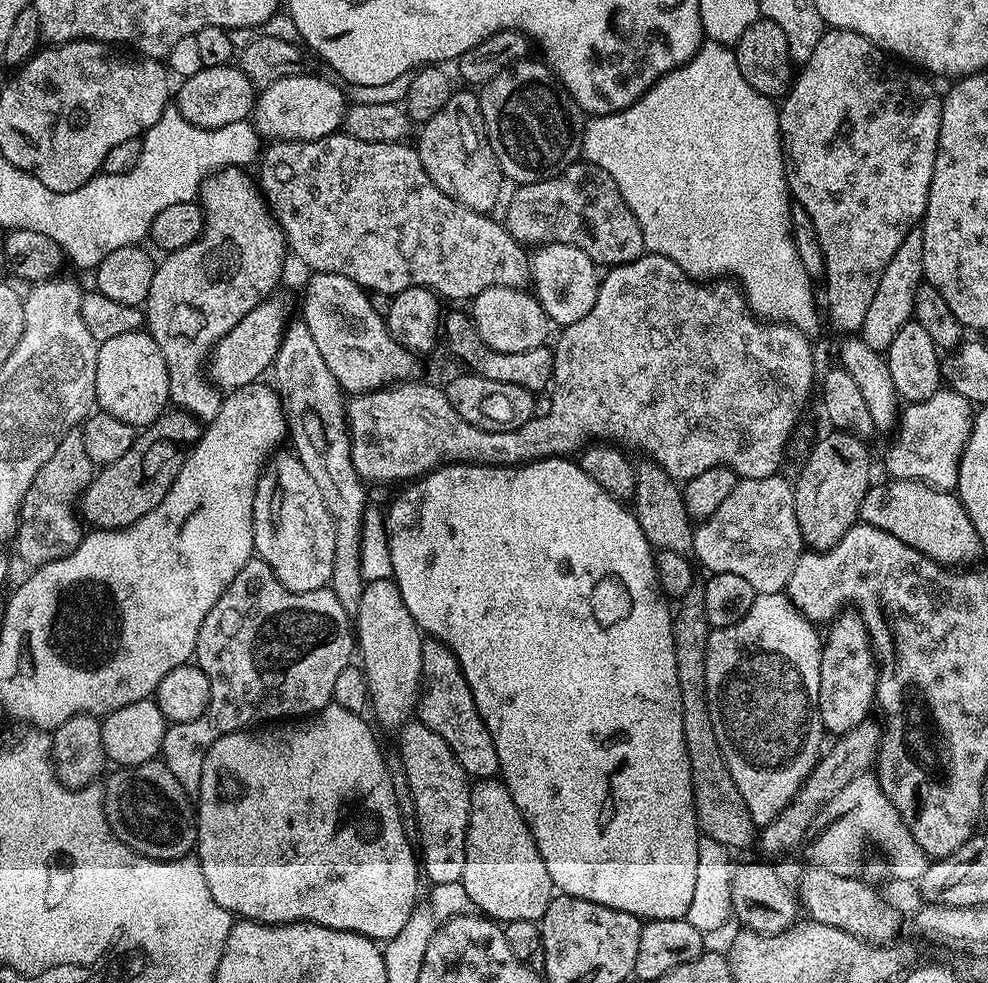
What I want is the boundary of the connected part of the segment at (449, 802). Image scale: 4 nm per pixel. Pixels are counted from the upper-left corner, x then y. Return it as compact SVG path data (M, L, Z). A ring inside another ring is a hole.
M409 722L399 729L398 736L400 764L404 767L404 780L412 795L416 828L420 831L418 852L422 857L423 875L425 872L433 885L458 884L462 878L462 866L466 862L466 834L470 814L469 777L454 758L448 743L426 725Z

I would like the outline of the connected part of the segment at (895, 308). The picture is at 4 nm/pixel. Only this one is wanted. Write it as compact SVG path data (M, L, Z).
M913 230L906 234L906 238L902 238L902 246L894 250L894 258L886 262L886 270L882 270L882 278L878 278L878 288L874 290L874 298L871 299L858 329L858 335L866 342L866 346L883 353L890 342L894 342L894 334L898 334L898 330L902 330L902 326L913 319L914 296L923 274L922 234L919 230Z

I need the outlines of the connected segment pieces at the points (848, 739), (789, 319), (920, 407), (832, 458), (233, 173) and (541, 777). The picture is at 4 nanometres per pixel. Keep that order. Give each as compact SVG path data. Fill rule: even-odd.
M865 719L851 732L841 735L840 740L832 749L825 751L817 759L816 767L805 778L796 792L796 797L777 814L774 819L767 821L759 831L758 847L766 854L788 854L791 848L796 848L804 840L812 819L820 812L824 803L833 801L839 792L845 791L851 785L855 776L867 773L878 751L881 729L871 724L871 719Z
M715 42L701 43L700 49L689 58L688 63L654 81L629 108L605 116L593 116L587 122L589 124L585 126L584 133L580 136L580 148L585 156L583 159L593 169L603 173L616 189L617 195L636 219L637 226L641 230L642 242L651 255L665 256L697 282L711 281L711 276L731 278L738 285L753 316L765 322L791 324L799 332L812 334L818 324L816 302L812 294L813 281L806 274L798 258L798 250L792 241L793 207L790 205L778 108L773 97L758 94L758 90L754 90L754 86L750 86L750 82L742 78L736 65L736 55L729 45Z
M944 386L939 392L930 394L930 398L908 404L905 409L898 416L898 427L894 432L896 441L884 456L887 475L898 480L920 480L941 492L953 491L958 482L960 455L972 433L972 401Z
M828 430L828 433L813 446L800 468L796 480L792 484L794 494L794 514L797 518L800 537L811 551L825 552L840 541L842 534L850 530L853 524L857 523L860 515L860 503L868 493L870 479L868 480L868 467L872 460L868 457L868 448L863 439L859 436L851 436L849 432L837 432Z
M229 166L220 169L219 172L208 176L198 189L198 208L202 213L202 227L196 239L190 241L186 246L182 246L178 250L167 253L163 257L164 261L155 265L152 280L149 282L149 290L147 299L142 305L142 311L146 317L146 331L148 335L154 338L154 342L158 346L158 350L162 350L164 361L168 367L168 398L169 401L179 411L187 412L192 418L200 422L207 422L214 418L214 414L220 409L222 399L221 393L218 391L215 384L206 379L206 357L216 347L216 343L231 330L237 322L246 314L250 314L250 310L254 310L254 306L258 306L260 301L269 295L268 292L276 284L276 279L280 276L280 271L284 268L284 252L286 256L286 241L284 233L280 231L280 225L276 223L263 195L258 191L257 185L247 176L247 171L241 170L236 166Z
M549 458L547 460L531 460L529 464L514 464L505 466L502 464L446 464L433 468L431 472L425 472L423 476L411 481L400 492L400 497L386 508L386 535L388 538L388 553L392 563L391 579L396 581L398 590L402 594L402 602L406 602L406 610L414 618L416 627L425 633L431 634L440 643L448 645L456 661L464 671L466 682L472 691L472 697L476 703L476 712L484 720L486 730L492 736L492 741L498 754L500 763L499 775L502 782L508 788L513 802L516 804L532 837L536 843L538 854L542 856L542 862L546 864L546 870L550 870L550 878L553 885L563 895L573 896L589 900L595 904L601 904L614 910L622 910L631 916L639 916L641 921L675 920L685 919L690 910L690 901L694 899L694 881L698 878L698 842L701 832L696 824L695 800L691 786L690 759L687 758L686 738L683 737L683 710L680 702L677 666L675 660L675 638L672 636L673 613L667 608L665 597L662 595L656 583L656 569L654 565L654 549L643 536L640 526L633 513L629 511L615 496L608 495L580 469L579 463L572 458Z

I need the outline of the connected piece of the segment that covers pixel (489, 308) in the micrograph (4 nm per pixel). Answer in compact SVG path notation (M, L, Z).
M494 286L482 290L470 301L470 319L481 342L491 352L502 354L518 354L541 347L547 341L544 339L548 336L548 328L550 329L548 315L536 301L535 295L531 291L518 288Z

